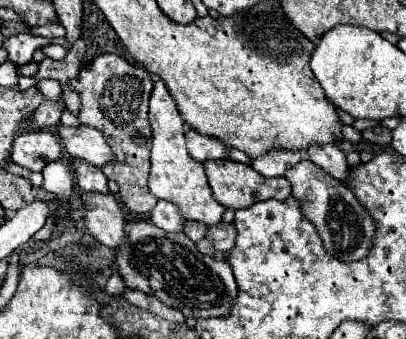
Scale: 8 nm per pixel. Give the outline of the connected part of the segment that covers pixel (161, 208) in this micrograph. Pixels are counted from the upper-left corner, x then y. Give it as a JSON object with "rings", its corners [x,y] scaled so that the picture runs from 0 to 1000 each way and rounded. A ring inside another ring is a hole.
{"rings":[[[392,590],[372,625],[372,655],[406,684],[446,684],[456,649],[441,637],[441,625],[421,602]]]}

